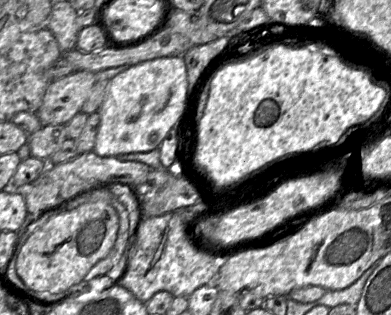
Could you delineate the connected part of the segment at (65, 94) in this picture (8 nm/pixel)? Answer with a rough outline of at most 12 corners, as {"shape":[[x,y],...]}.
{"shape":[[96,73],[52,81],[36,112],[42,126],[66,125],[87,100]]}

